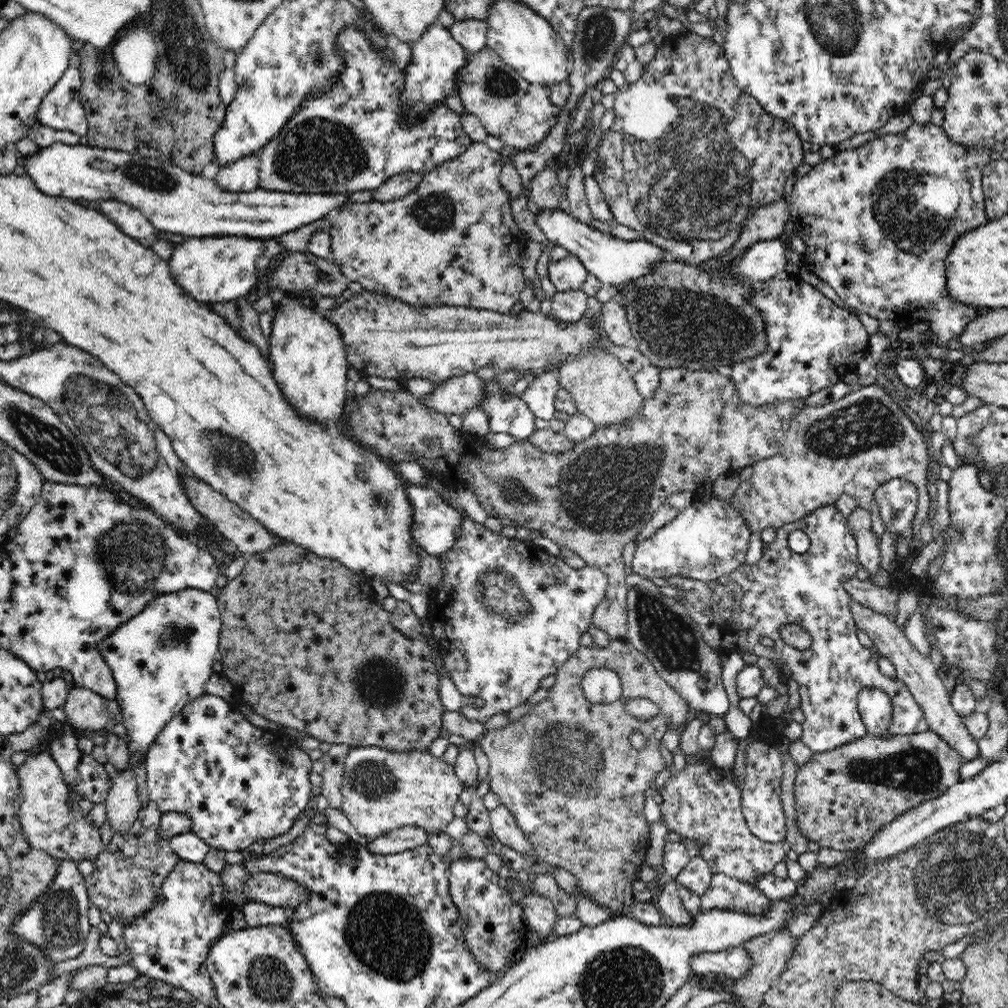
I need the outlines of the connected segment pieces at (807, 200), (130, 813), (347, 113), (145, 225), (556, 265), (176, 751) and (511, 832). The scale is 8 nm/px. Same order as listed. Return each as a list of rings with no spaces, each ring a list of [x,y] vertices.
[[[931,121],[920,124],[913,122],[910,128],[904,132],[896,134],[886,134],[886,136],[877,136],[874,139],[865,142],[861,146],[853,149],[838,150],[830,158],[822,159],[813,166],[806,176],[796,179],[792,194],[790,194],[790,220],[798,226],[798,236],[806,244],[806,258],[814,265],[814,274],[830,284],[834,292],[838,294],[840,300],[845,305],[852,306],[855,310],[869,314],[872,318],[879,321],[895,321],[901,326],[910,328],[915,323],[927,321],[931,325],[933,344],[948,348],[948,342],[952,339],[959,339],[962,332],[978,315],[984,311],[978,306],[969,306],[969,303],[957,302],[949,290],[946,288],[946,256],[953,247],[956,238],[964,236],[966,232],[978,228],[978,225],[987,224],[986,217],[986,198],[983,194],[982,171],[989,164],[991,150],[985,146],[965,146],[964,143],[954,142],[949,135],[942,130],[941,126],[932,124]]]
[[[132,770],[119,771],[106,797],[107,821],[115,833],[127,833],[141,810],[138,784]]]
[[[354,27],[342,30],[338,46],[342,46],[342,58],[346,58],[346,72],[341,72],[342,78],[338,77],[338,82],[334,81],[334,86],[330,85],[326,94],[318,94],[318,98],[307,98],[285,127],[258,152],[260,188],[295,194],[376,190],[376,187],[396,174],[430,172],[435,166],[460,156],[474,141],[463,129],[460,114],[444,103],[438,103],[433,108],[433,113],[421,124],[400,123],[403,116],[399,112],[398,98],[403,86],[403,69],[399,69],[394,63],[394,53],[390,48],[370,50],[366,33],[362,34],[362,29],[354,30]]]
[[[98,200],[98,206],[103,216],[142,246],[150,247],[157,240],[155,228],[140,210],[116,200]]]
[[[569,255],[559,262],[550,262],[546,272],[557,292],[580,290],[587,278],[582,263],[573,255]]]
[[[205,693],[202,694],[202,697],[195,698],[189,705],[184,706],[183,710],[180,710],[170,722],[166,723],[161,732],[158,733],[154,744],[150,746],[149,753],[145,757],[147,791],[149,800],[154,801],[163,814],[174,812],[186,814],[192,821],[190,830],[202,838],[209,847],[214,846],[214,848],[225,850],[226,852],[229,850],[241,852],[253,842],[258,842],[262,839],[266,841],[284,834],[296,822],[299,814],[307,809],[308,800],[310,800],[310,795],[312,794],[310,780],[308,780],[310,778],[312,762],[309,754],[304,754],[302,749],[298,748],[296,744],[286,744],[282,748],[276,740],[272,740],[272,736],[268,738],[268,734],[264,734],[263,728],[250,724],[240,711],[234,710],[231,701],[224,701],[221,697]]]
[[[499,803],[497,808],[490,811],[489,816],[492,830],[499,841],[529,858],[529,855],[532,854],[530,841],[526,840],[526,835],[518,828],[512,813],[506,809],[506,806]]]

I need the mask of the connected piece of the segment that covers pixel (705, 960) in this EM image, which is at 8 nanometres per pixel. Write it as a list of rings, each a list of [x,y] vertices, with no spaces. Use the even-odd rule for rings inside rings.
[[[743,946],[730,947],[728,950],[716,953],[701,953],[695,955],[690,962],[691,973],[699,975],[723,975],[736,979],[750,972],[751,957]]]

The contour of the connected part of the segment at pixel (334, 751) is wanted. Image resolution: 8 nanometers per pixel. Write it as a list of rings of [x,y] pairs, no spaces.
[[[332,745],[330,750],[321,757],[324,770],[321,772],[321,794],[329,802],[329,810],[342,812],[343,796],[342,782],[344,776],[345,759],[351,747],[347,745]]]

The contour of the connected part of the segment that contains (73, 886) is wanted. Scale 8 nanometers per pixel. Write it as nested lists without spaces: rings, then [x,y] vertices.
[[[73,860],[59,861],[57,874],[50,883],[48,889],[14,920],[10,930],[17,938],[24,938],[33,942],[42,949],[46,959],[54,962],[70,960],[81,955],[85,950],[84,944],[92,925],[88,921],[90,899],[85,885],[84,876],[78,871],[76,862]]]

